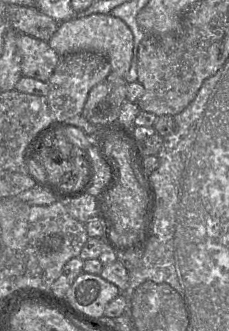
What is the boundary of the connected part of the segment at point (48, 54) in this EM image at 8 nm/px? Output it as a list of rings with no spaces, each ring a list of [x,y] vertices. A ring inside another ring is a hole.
[[[18,33],[16,44],[22,58],[22,76],[47,82],[60,60],[60,55],[48,42],[27,34]]]

